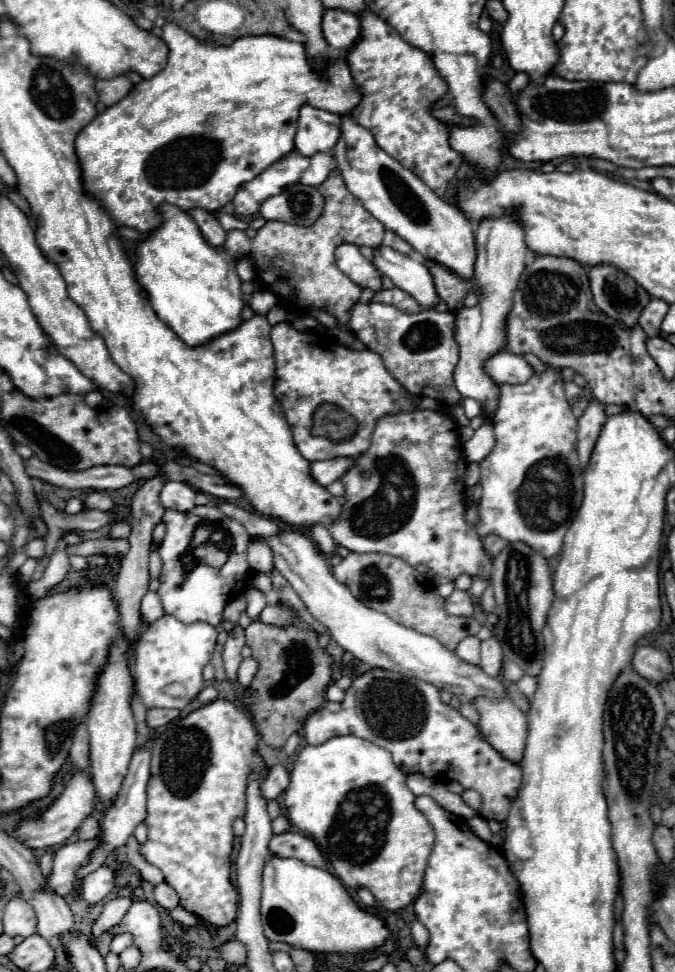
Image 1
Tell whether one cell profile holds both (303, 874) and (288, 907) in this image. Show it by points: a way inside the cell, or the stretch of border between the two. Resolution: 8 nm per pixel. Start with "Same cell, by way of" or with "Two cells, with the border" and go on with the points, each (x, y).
Same cell, by way of (290, 908)

